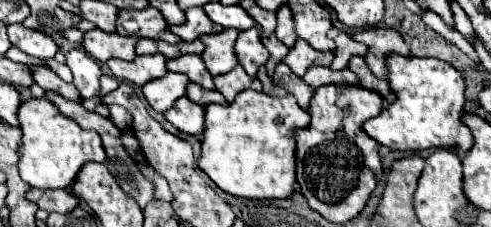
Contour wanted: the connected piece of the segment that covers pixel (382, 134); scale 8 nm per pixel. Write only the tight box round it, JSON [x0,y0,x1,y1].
[364,54,474,159]

